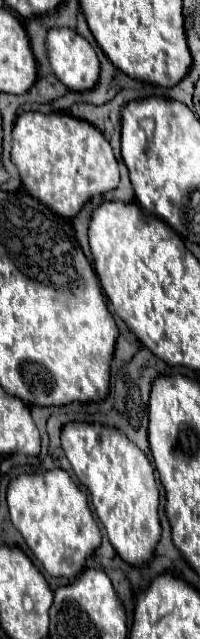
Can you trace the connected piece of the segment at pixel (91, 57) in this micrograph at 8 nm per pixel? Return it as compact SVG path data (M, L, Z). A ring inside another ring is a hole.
M55 27L47 33L47 57L57 79L71 91L93 89L99 77L99 59L93 47L73 29Z

